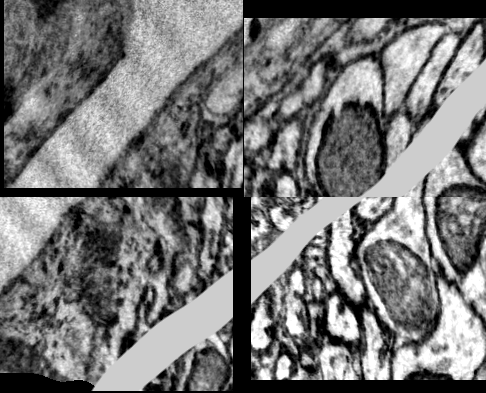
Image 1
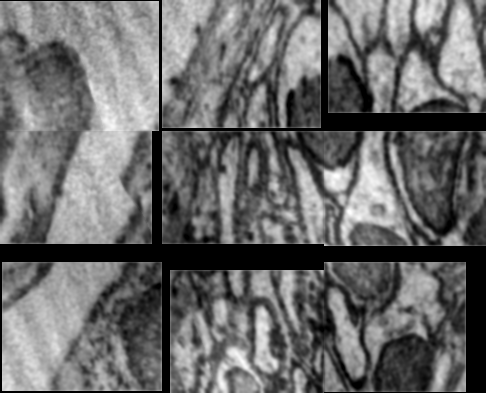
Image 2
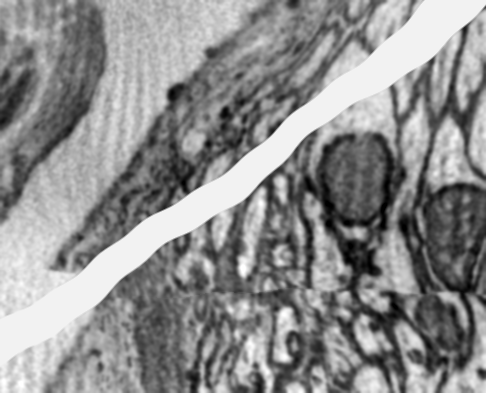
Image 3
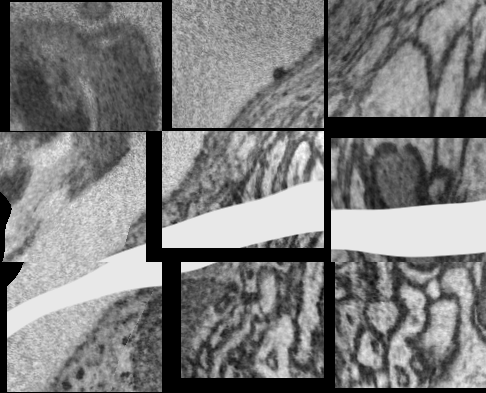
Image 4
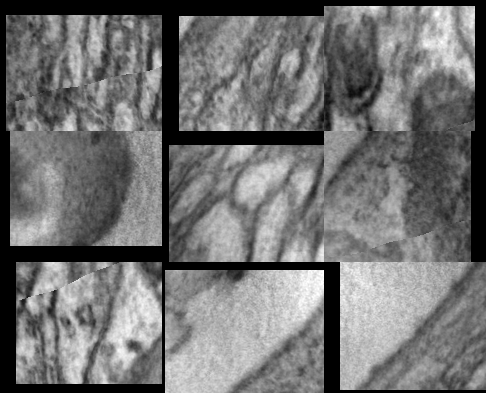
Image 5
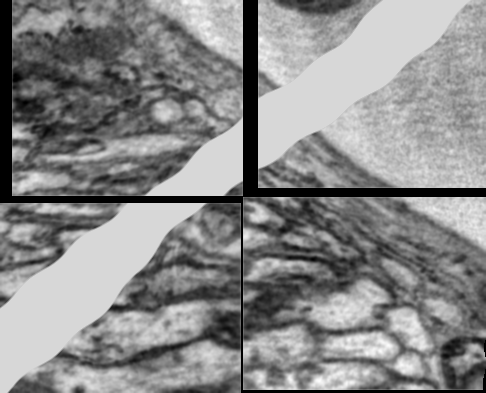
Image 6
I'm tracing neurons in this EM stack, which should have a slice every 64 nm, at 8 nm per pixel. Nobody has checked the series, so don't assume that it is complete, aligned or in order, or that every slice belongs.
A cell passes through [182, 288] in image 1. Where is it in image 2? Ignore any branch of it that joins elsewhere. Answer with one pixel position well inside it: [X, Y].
[220, 315]

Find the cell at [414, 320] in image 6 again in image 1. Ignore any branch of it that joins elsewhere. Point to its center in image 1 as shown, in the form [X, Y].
[403, 60]

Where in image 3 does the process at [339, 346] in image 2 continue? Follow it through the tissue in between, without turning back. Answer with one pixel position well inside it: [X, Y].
[422, 378]

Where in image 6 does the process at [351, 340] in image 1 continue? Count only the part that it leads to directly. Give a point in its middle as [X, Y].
[179, 279]

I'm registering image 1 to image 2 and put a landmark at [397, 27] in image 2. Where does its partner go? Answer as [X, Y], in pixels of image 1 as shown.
[428, 83]

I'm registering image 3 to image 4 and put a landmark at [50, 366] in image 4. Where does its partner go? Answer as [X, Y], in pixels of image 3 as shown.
[52, 354]

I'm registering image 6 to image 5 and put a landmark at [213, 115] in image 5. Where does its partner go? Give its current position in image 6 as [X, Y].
[175, 101]

